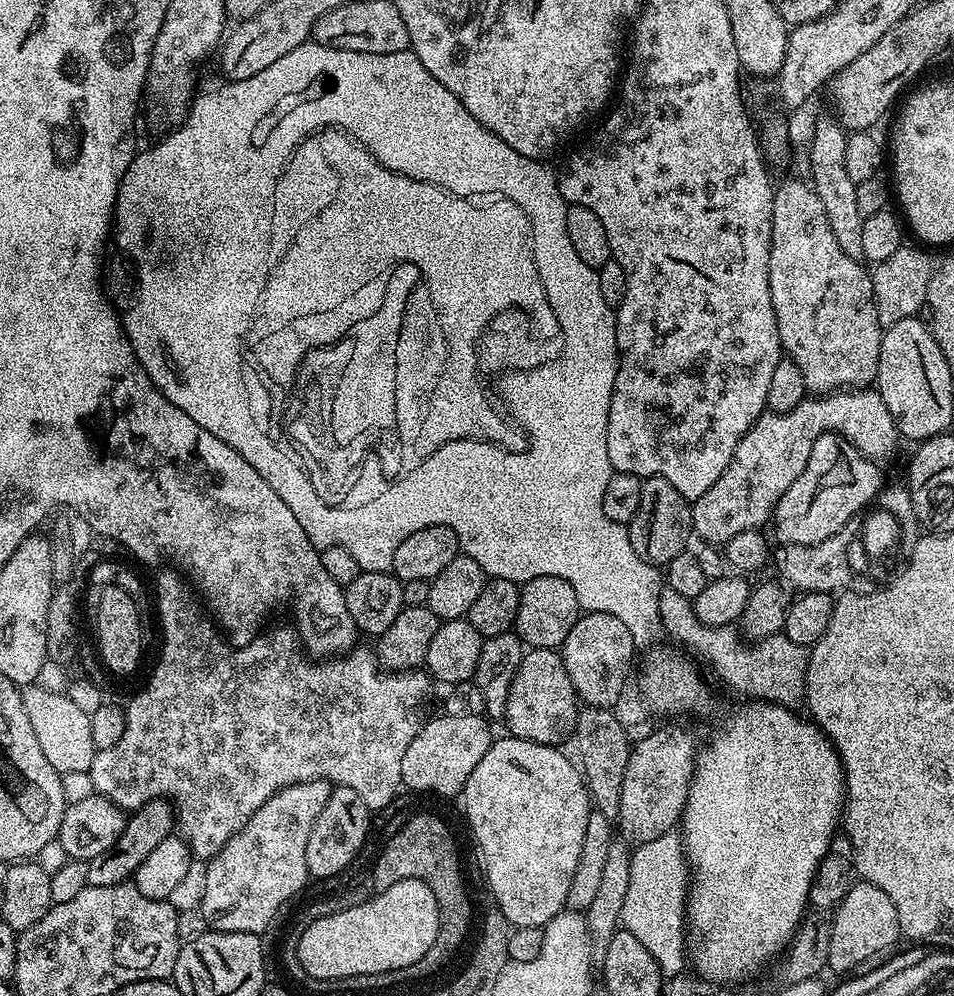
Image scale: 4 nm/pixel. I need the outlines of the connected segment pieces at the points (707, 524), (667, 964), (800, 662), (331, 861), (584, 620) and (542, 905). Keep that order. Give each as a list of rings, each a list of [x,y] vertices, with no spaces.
[[[865,386],[859,390],[841,390],[827,394],[817,395],[815,398],[806,398],[794,410],[789,412],[765,411],[763,416],[756,419],[756,424],[746,430],[746,434],[738,442],[726,470],[722,470],[722,478],[702,494],[702,498],[691,501],[692,505],[692,531],[697,537],[701,536],[708,544],[723,546],[732,537],[734,525],[732,520],[744,520],[740,522],[756,522],[752,520],[767,521],[772,515],[773,508],[790,490],[794,478],[806,470],[806,462],[810,462],[810,450],[814,450],[814,442],[825,430],[838,430],[845,436],[852,432],[853,436],[860,436],[860,420],[864,420],[864,447],[860,449],[863,456],[869,460],[885,462],[896,452],[896,443],[901,443],[902,437],[890,410],[886,410],[886,402],[882,402],[879,392]]]
[[[675,831],[635,845],[631,853],[630,880],[619,923],[646,946],[665,977],[679,976],[686,968],[686,901],[690,869],[683,839]]]
[[[663,585],[659,594],[661,629],[672,636],[681,649],[693,657],[706,659],[715,674],[734,692],[765,703],[797,707],[803,701],[805,674],[808,669],[809,649],[800,643],[791,642],[782,632],[758,643],[742,645],[741,635],[733,626],[708,627],[696,619],[693,601],[682,597],[668,585]]]
[[[340,785],[333,787],[331,796],[322,813],[315,819],[306,842],[307,870],[313,879],[332,878],[349,866],[368,834],[368,816],[370,810],[356,790]]]
[[[584,612],[578,622],[574,622],[570,634],[566,634],[566,642],[558,651],[577,697],[587,706],[611,709],[624,692],[638,647],[630,630],[626,630],[626,622],[614,618],[614,614]]]
[[[511,734],[505,735],[505,737],[505,740],[493,739],[490,750],[486,750],[482,762],[478,762],[478,766],[474,766],[474,774],[470,774],[462,793],[462,799],[466,802],[466,808],[462,812],[470,822],[470,826],[475,826],[478,843],[484,844],[486,874],[492,876],[492,888],[494,889],[492,897],[500,907],[504,919],[508,921],[509,925],[517,928],[543,929],[544,925],[551,922],[559,912],[565,911],[568,902],[570,882],[574,882],[574,870],[578,870],[578,854],[582,854],[582,838],[586,835],[586,822],[590,811],[588,788],[583,776],[580,776],[573,766],[570,766],[567,755],[564,752],[560,753],[559,747],[530,742]]]

